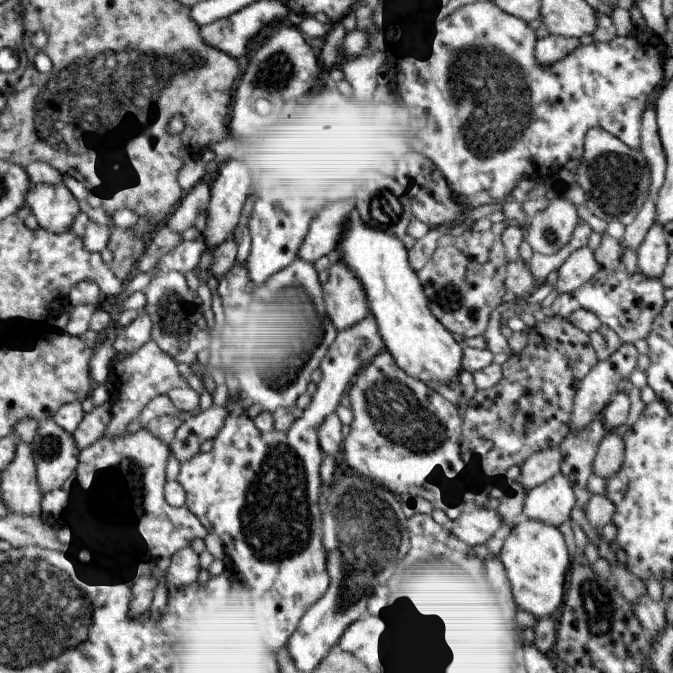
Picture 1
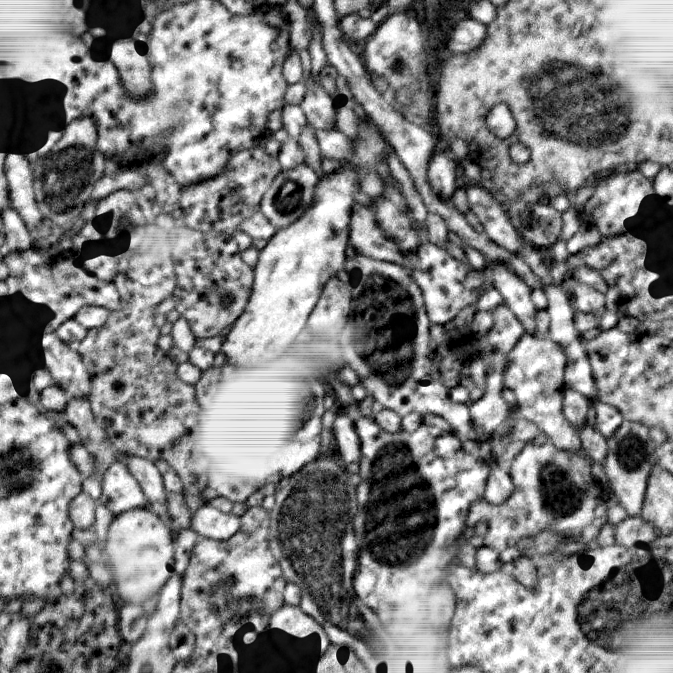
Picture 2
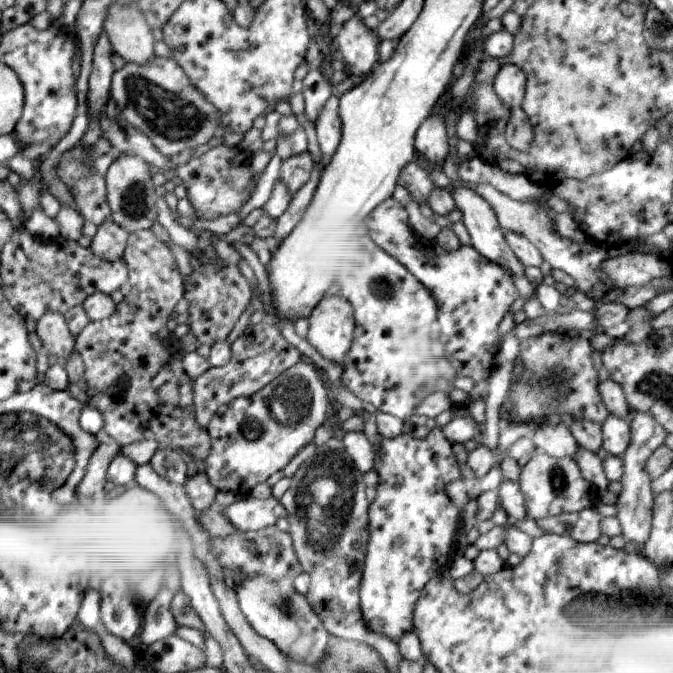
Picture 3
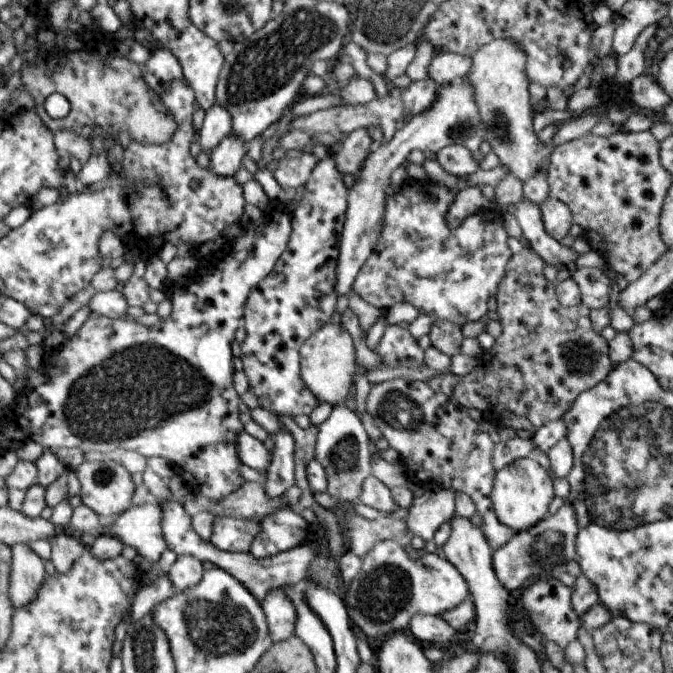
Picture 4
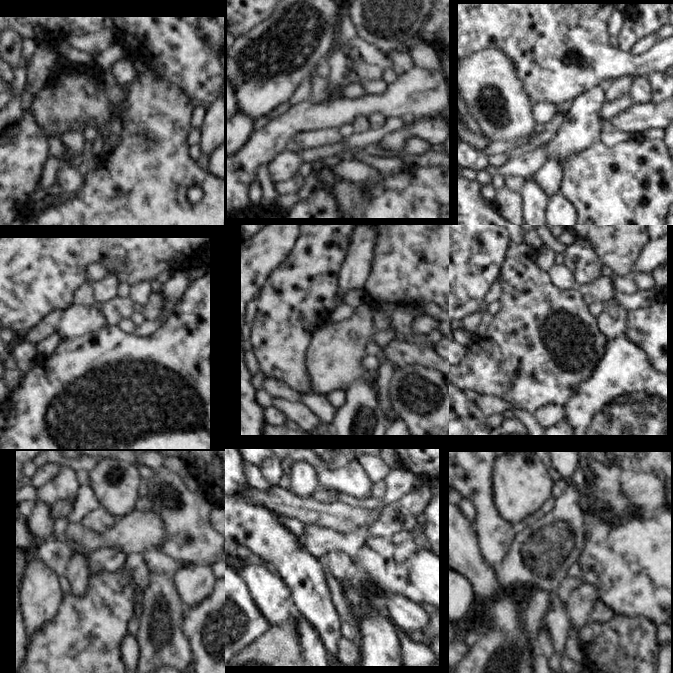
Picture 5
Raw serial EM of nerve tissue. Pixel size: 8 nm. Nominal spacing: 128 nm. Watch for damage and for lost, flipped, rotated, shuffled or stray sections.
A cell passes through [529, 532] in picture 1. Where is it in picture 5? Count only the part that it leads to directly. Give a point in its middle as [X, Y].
[520, 485]

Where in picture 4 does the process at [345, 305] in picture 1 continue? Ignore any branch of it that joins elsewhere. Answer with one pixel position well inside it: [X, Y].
[329, 359]

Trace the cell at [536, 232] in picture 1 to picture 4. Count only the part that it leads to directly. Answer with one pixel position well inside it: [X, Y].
[502, 89]

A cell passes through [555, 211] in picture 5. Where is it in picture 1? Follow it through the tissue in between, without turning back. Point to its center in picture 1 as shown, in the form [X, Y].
[582, 265]

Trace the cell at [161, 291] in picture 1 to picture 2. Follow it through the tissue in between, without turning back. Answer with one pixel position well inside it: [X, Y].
[507, 330]

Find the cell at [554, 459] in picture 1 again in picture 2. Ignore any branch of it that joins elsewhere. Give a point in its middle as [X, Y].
[150, 480]

